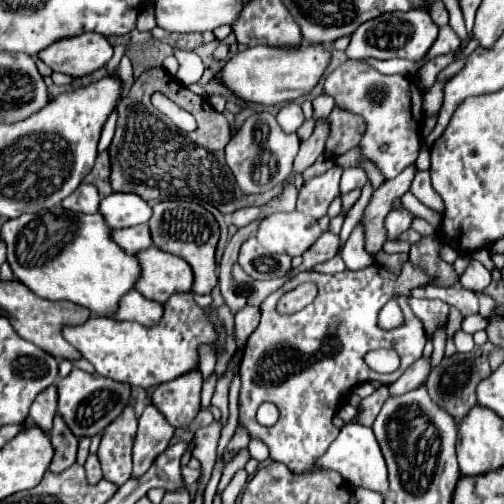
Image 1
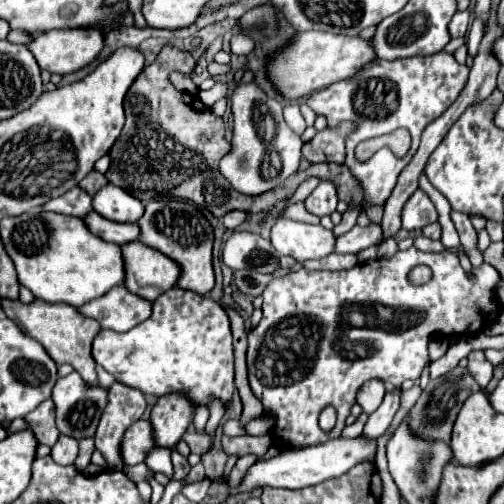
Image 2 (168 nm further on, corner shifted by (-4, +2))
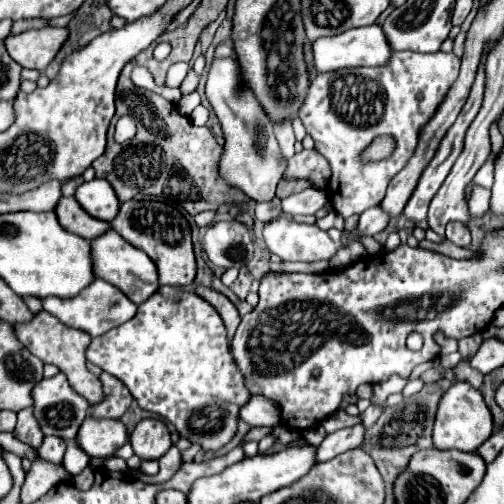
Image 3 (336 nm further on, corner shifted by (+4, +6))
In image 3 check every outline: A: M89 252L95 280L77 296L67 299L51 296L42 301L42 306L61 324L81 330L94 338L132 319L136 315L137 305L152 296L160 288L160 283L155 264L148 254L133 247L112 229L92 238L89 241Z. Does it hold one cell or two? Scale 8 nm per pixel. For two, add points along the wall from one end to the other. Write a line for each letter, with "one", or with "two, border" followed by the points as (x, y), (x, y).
A: two, border (95, 278), (105, 279), (115, 285), (136, 305)

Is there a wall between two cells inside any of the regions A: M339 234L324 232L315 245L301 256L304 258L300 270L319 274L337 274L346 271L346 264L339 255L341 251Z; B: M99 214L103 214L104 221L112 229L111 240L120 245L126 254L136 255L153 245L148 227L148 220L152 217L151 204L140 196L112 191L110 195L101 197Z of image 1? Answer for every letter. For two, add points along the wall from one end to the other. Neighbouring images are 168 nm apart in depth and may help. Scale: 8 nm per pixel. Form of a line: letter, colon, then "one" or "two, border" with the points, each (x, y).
A: two, border (338, 255), (318, 263), (312, 270)
B: two, border (147, 223), (129, 227), (112, 229)

